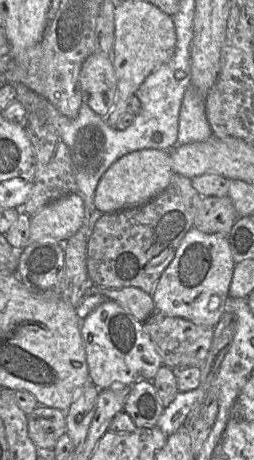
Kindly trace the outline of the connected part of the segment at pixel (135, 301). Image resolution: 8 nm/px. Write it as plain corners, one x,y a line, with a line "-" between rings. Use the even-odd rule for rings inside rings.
92,285
86,297
92,295
101,295
105,300
115,302
141,323
144,323
156,311
152,296
138,288
126,287
113,290

